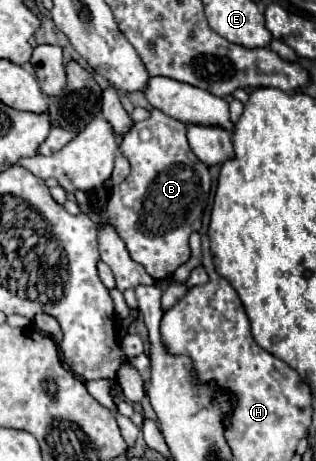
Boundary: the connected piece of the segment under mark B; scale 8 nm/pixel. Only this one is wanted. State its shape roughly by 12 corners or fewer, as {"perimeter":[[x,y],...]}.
{"perimeter":[[152,109],[106,219],[152,279],[190,257],[212,187],[186,125]]}

